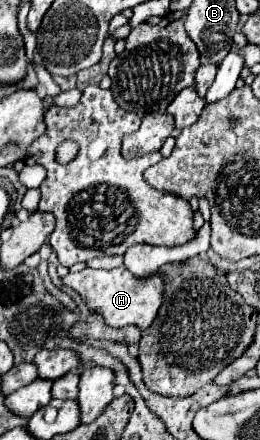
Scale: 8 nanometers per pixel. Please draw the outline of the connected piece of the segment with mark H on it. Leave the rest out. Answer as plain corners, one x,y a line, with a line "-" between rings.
125,266
113,268
113,270
97,270
97,268
85,268
81,272
69,272
63,278
65,286
71,286
73,290
77,290
87,306
95,312
101,312
105,322
109,326
127,326
127,324
135,324
141,330
149,328
153,318
157,316
157,310
161,308
161,290
165,290
165,282
161,282
161,278
157,278
157,274
149,276
147,280
141,280
137,276
133,276

